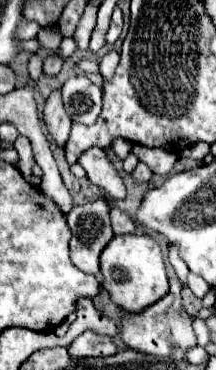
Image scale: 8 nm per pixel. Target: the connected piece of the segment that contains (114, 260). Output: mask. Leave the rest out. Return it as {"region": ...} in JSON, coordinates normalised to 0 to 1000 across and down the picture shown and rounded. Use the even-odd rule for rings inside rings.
{"region":[[[671,630],[523,641],[523,651],[468,684],[468,738],[477,738],[468,776],[505,792],[514,814],[588,846],[644,846],[644,835],[708,824],[782,781],[745,673],[727,651]]]}

